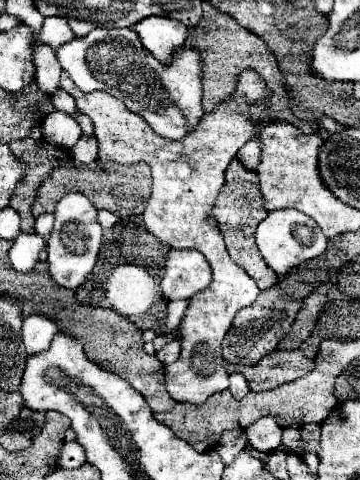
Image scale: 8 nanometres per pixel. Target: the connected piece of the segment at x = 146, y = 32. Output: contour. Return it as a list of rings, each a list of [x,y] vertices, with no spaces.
[[[146,17],[132,29],[142,37],[142,45],[146,45],[154,57],[160,57],[160,61],[170,59],[170,55],[186,41],[188,35],[188,29],[180,21],[166,17]]]

